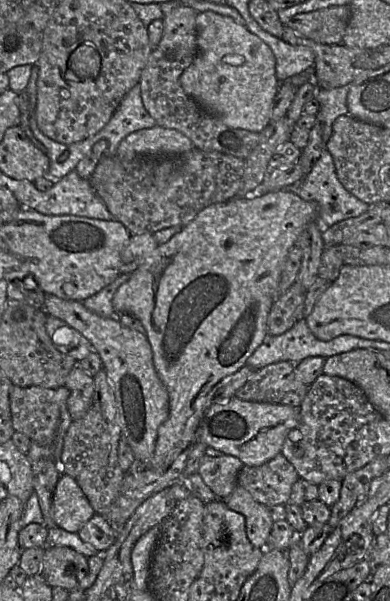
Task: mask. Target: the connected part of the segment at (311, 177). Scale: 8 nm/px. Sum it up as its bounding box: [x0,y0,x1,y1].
[286,148,369,233]

